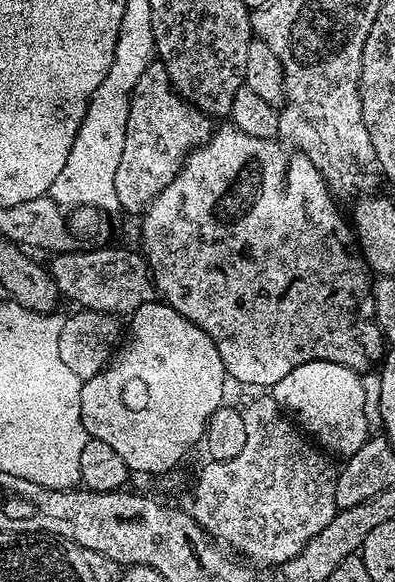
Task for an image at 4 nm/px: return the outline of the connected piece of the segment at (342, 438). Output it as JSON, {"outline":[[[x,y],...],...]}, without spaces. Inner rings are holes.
{"outline":[[[312,361],[295,367],[291,375],[283,375],[279,383],[272,385],[271,395],[322,450],[330,454],[338,453],[338,458],[344,459],[355,455],[355,451],[359,451],[371,435],[367,415],[364,414],[361,379],[362,374],[348,365],[334,361]]]}

